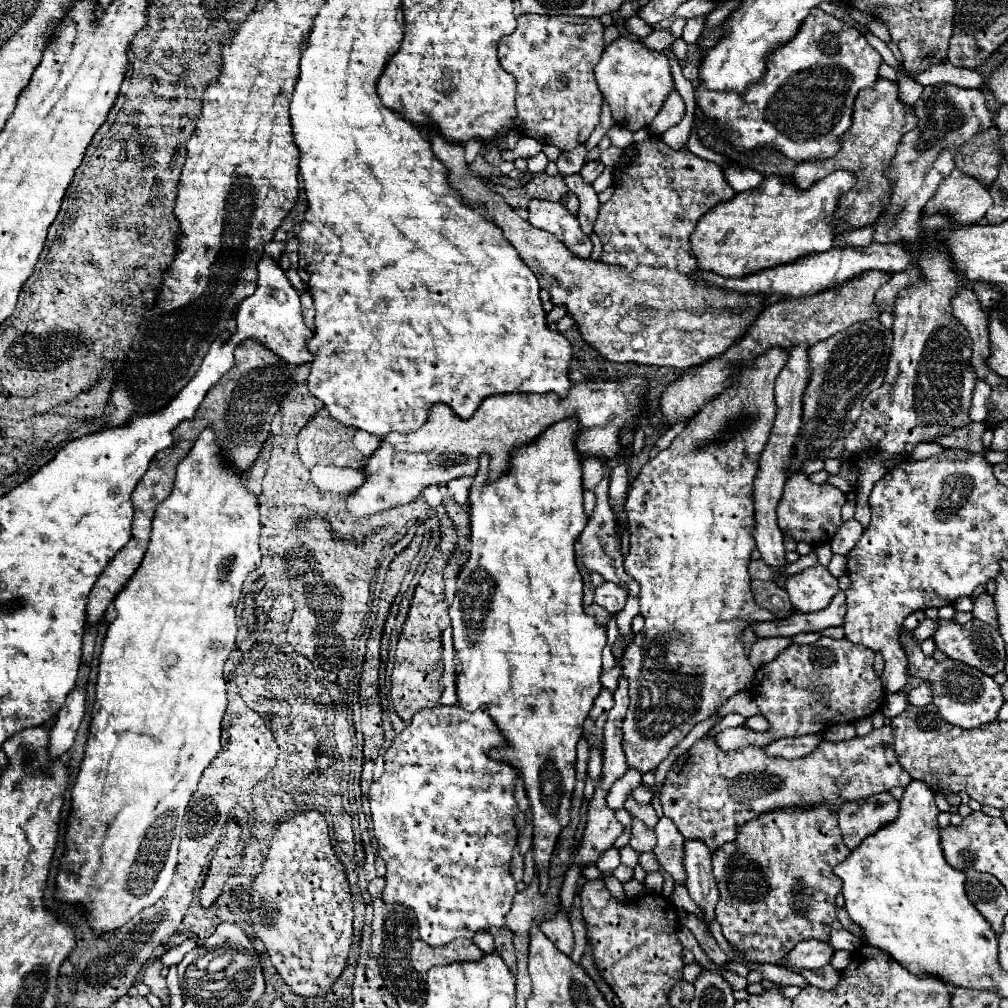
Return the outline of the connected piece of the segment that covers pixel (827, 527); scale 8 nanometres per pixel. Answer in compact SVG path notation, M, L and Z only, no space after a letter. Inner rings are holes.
M802 472L790 474L786 478L784 494L776 508L778 526L784 532L784 536L792 536L796 542L808 542L812 546L830 542L842 524L840 508L844 506L844 502L846 502L846 496L842 498L842 490L838 490L836 486L828 483L812 483ZM788 508L794 508L792 514L788 512Z

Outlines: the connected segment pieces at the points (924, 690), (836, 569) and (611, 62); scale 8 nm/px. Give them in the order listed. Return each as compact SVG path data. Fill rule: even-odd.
M920 684L918 688L910 690L910 704L914 704L914 706L926 706L930 702L932 702L930 684Z
M834 554L834 556L832 556L832 562L828 564L828 570L830 570L830 574L834 574L836 578L840 578L842 574L846 574L846 558Z
M624 36L606 46L594 72L598 88L612 110L612 118L620 126L632 132L646 128L666 102L668 94L674 90L674 78L668 54L664 50L654 52L646 48L644 42L630 40Z

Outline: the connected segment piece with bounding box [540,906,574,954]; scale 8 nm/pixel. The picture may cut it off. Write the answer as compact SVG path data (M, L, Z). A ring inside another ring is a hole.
M558 906L558 912L554 914L554 918L544 920L544 922L540 924L540 930L554 942L554 946L556 946L560 952L566 952L566 954L572 952L572 946L574 946L572 926L570 926L568 914L566 914L566 910L564 910L562 906Z

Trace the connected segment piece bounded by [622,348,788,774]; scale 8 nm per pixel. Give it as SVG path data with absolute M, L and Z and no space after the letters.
M774 348L762 356L758 356L754 360L752 366L742 368L742 374L738 376L736 384L730 386L728 390L724 390L720 396L716 396L714 400L710 400L688 424L686 428L672 440L672 444L658 452L652 460L648 460L640 474L636 476L636 480L630 484L628 490L628 500L626 500L626 514L628 514L628 528L630 528L630 554L624 558L624 568L626 574L630 574L630 578L634 578L640 584L640 614L644 616L644 630L634 636L632 644L626 648L624 652L624 676L630 682L630 706L628 706L628 714L624 718L624 754L626 760L630 764L630 768L636 768L638 772L650 772L654 770L668 754L670 750L702 720L706 720L708 716L712 716L716 712L716 708L730 698L734 692L738 690L746 690L752 680L754 680L754 668L748 662L748 656L744 652L742 646L742 630L750 624L750 622L760 622L760 620L776 620L778 616L770 610L762 610L760 606L756 606L752 594L750 594L750 578L748 578L748 564L750 564L750 554L756 548L756 540L754 540L754 524L756 524L756 516L754 516L754 478L758 474L758 462L760 462L760 454L764 450L764 444L768 440L770 428L774 424L774 414L776 414L776 404L774 404L774 380L778 376L778 372L784 368L788 360L788 354L780 348Z

